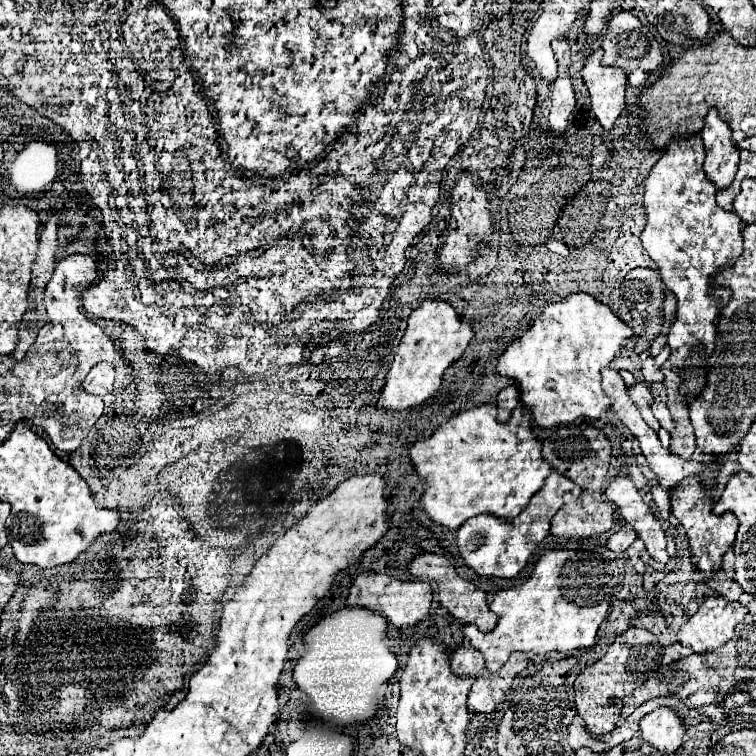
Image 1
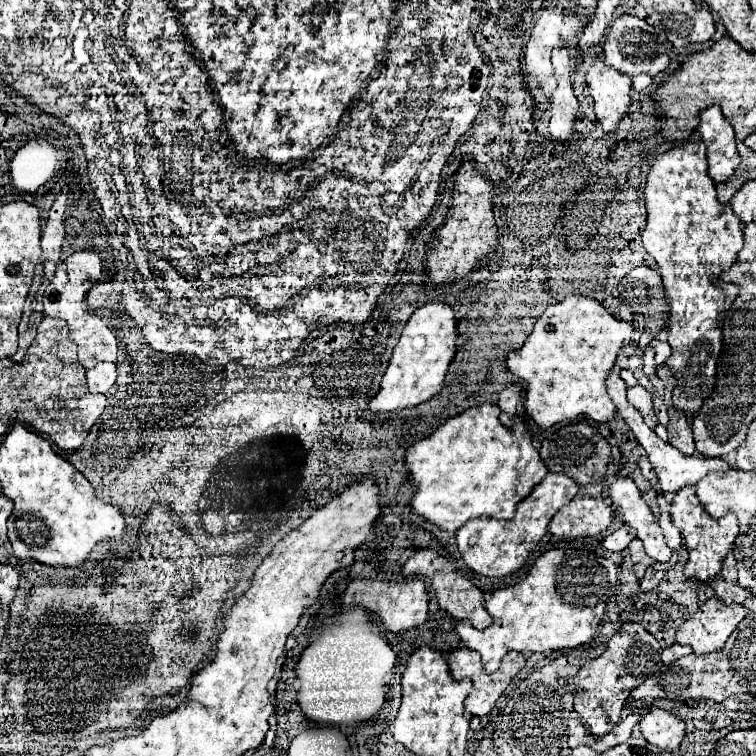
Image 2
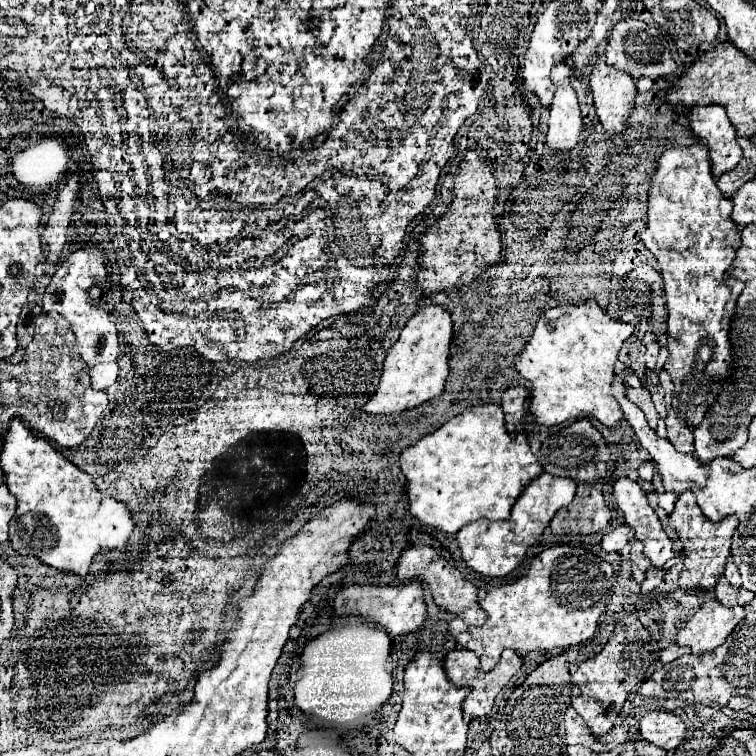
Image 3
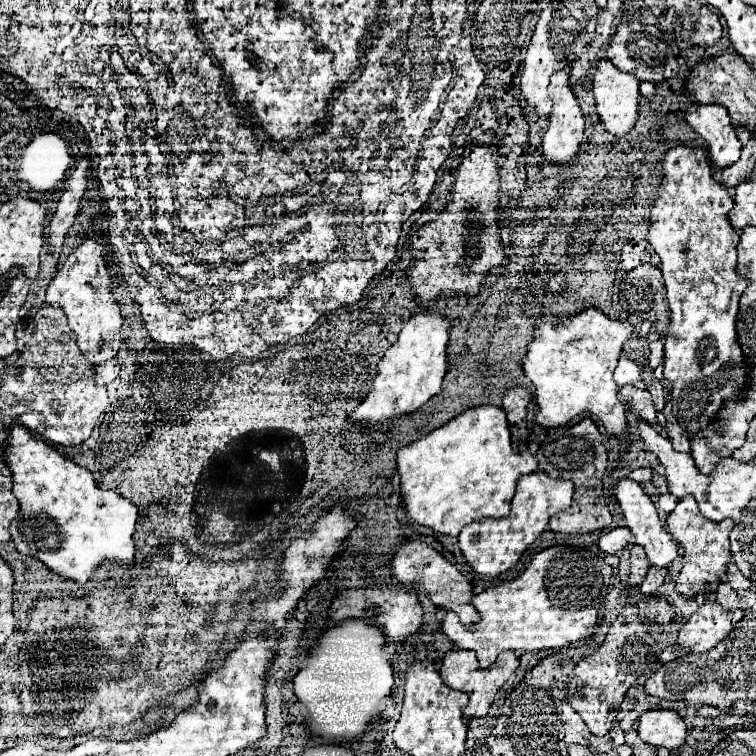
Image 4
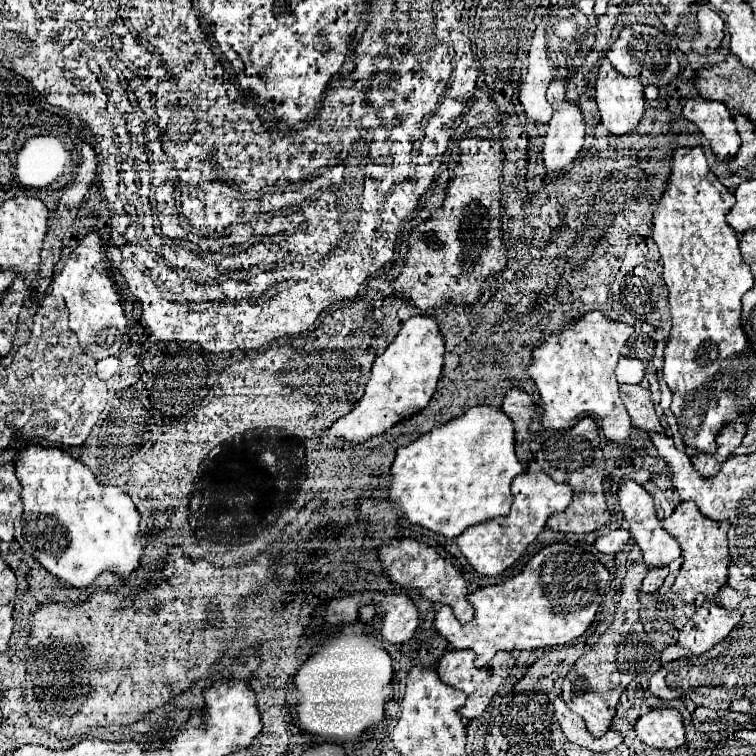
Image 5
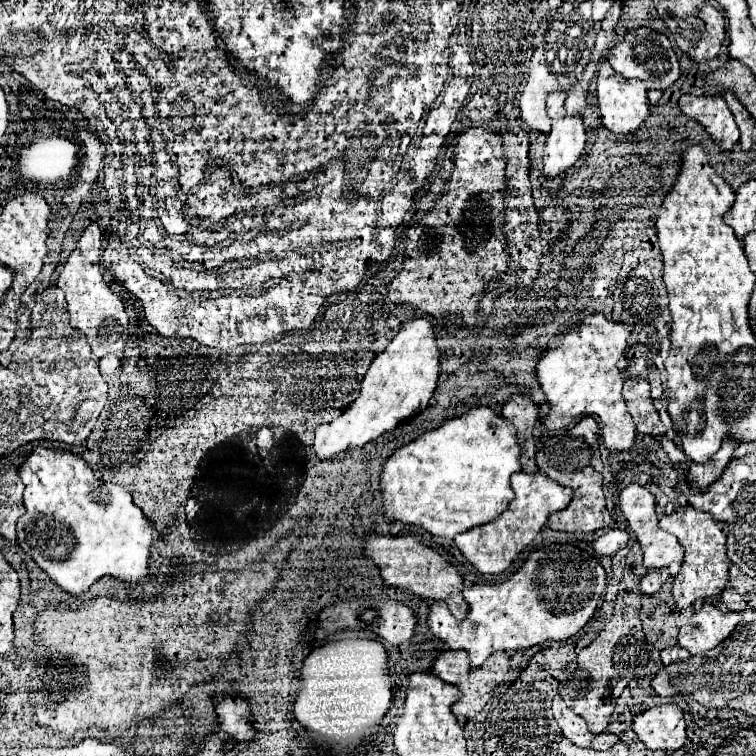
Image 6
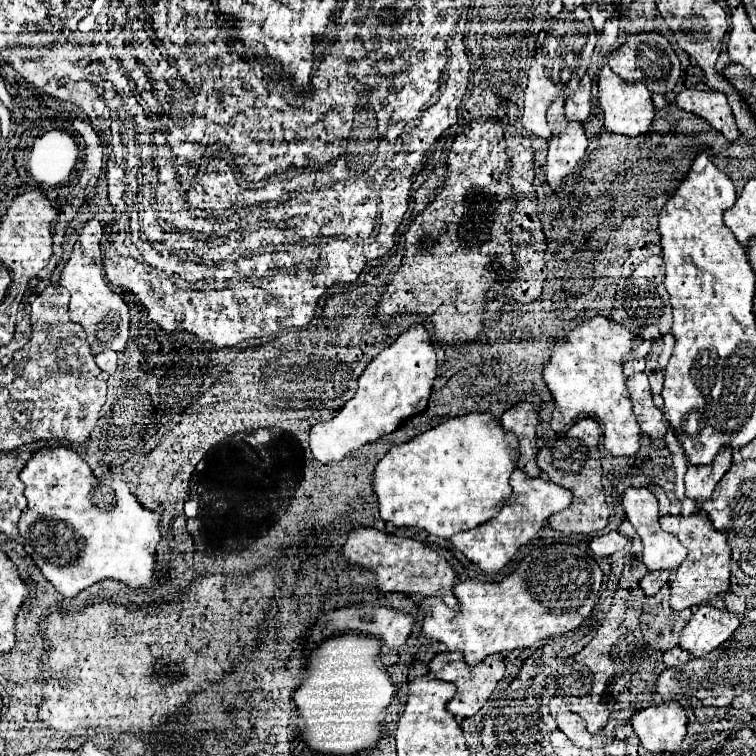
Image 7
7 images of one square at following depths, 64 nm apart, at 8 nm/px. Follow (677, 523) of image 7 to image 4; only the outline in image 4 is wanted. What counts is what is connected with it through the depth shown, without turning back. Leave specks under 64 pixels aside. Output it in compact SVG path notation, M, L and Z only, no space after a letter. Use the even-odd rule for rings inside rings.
M684 496L674 512L666 520L666 530L674 536L674 540L680 544L680 556L684 556L684 566L682 572L676 580L676 590L684 596L696 596L696 594L710 594L716 592L718 584L722 582L726 574L726 564L730 562L730 540L728 534L734 528L732 520L722 520L722 522L712 522L706 520L698 504L692 496Z

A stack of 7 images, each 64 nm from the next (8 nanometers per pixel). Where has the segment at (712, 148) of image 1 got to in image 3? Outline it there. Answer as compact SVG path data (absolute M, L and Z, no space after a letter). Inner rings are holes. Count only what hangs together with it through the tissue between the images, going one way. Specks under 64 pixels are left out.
M696 106L690 112L690 128L698 134L710 152L712 176L730 172L742 158L736 142L736 130L722 106Z

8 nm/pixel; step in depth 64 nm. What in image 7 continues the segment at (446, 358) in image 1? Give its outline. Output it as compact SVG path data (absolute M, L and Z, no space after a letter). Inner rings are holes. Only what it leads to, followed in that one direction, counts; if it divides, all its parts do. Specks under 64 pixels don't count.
M414 324L406 332L402 332L388 348L380 350L380 354L368 364L358 380L356 396L348 400L332 420L312 426L312 456L322 464L340 462L360 446L394 432L406 418L426 410L434 378L436 352L430 342L430 334L424 324Z

